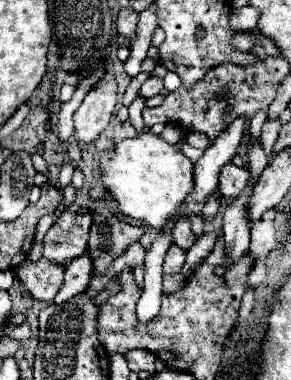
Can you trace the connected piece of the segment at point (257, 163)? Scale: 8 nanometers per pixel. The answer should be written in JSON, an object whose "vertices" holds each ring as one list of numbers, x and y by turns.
{"vertices":[[260,141,250,149,246,161,248,161,248,165,250,165,250,173,252,173,252,177,250,177,250,185,254,185,254,181,256,181,258,175,260,175,260,171,268,165,268,159,266,159,266,155,264,155,264,151,262,151]]}

